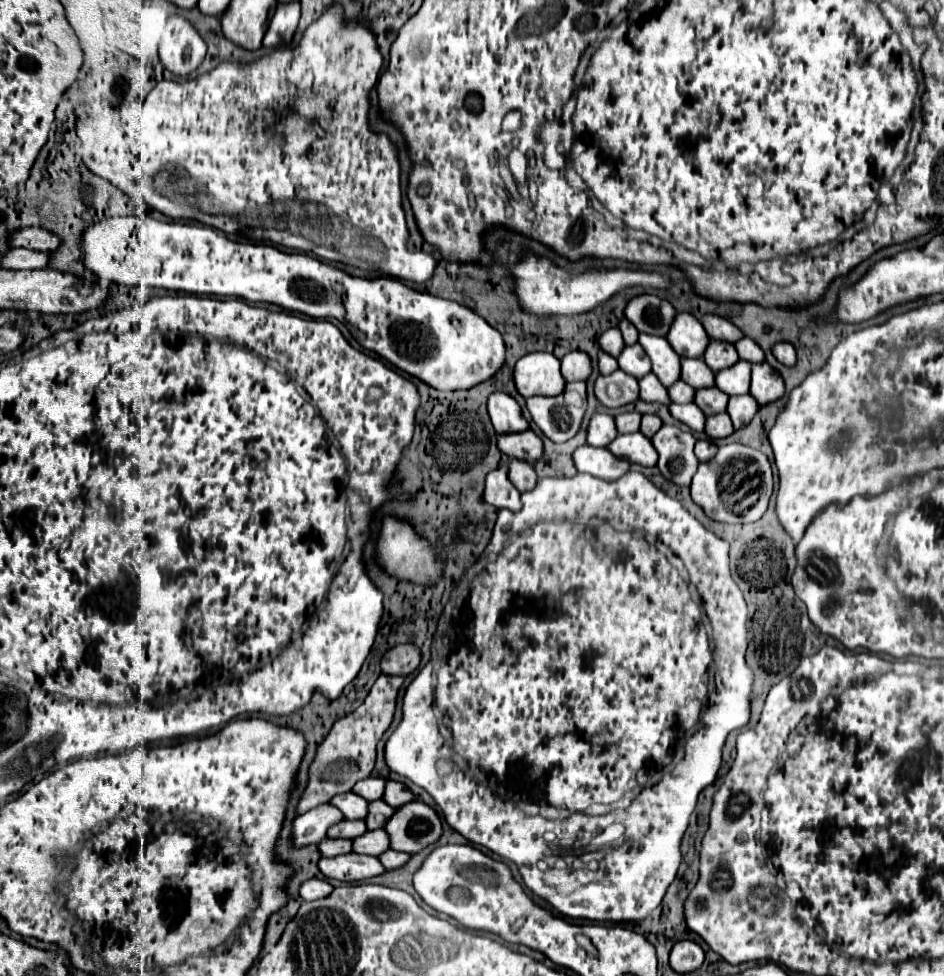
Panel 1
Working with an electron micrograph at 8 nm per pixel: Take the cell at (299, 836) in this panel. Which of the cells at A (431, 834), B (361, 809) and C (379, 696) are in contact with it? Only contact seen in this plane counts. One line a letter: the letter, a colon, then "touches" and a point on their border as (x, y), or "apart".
A: apart
B: touches (339, 809)
C: touches (314, 807)

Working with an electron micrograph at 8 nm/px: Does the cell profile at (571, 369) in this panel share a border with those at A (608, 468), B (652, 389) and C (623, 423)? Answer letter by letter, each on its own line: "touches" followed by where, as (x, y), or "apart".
A: apart
B: apart
C: apart

